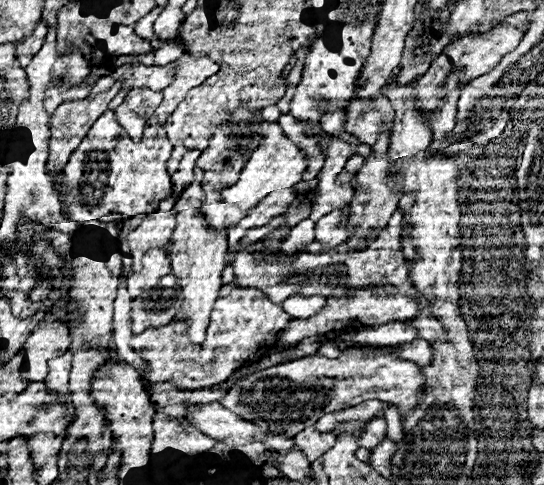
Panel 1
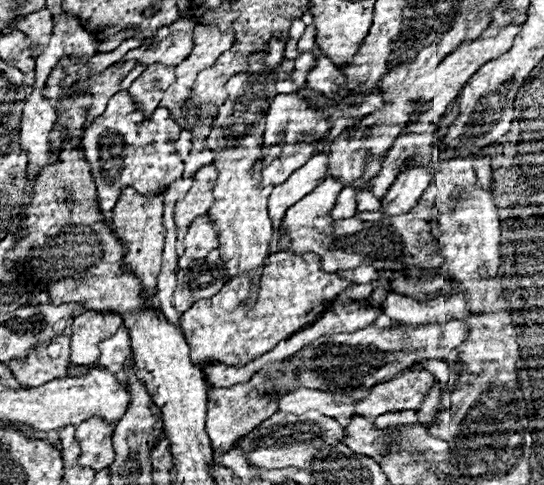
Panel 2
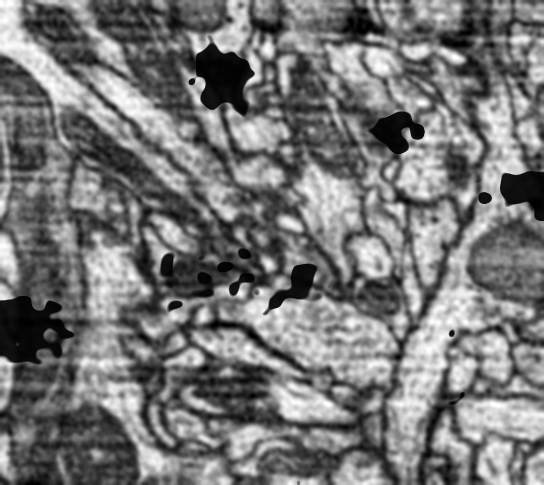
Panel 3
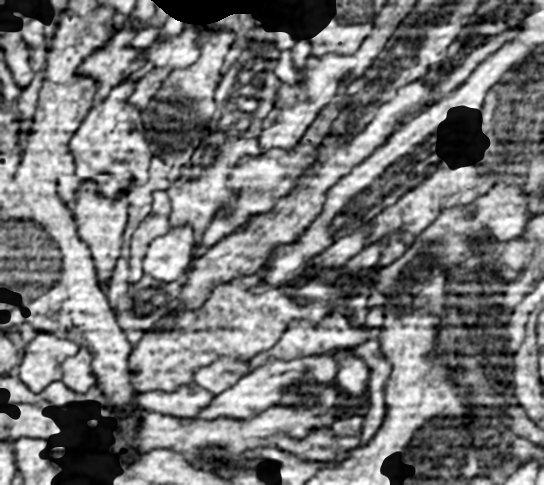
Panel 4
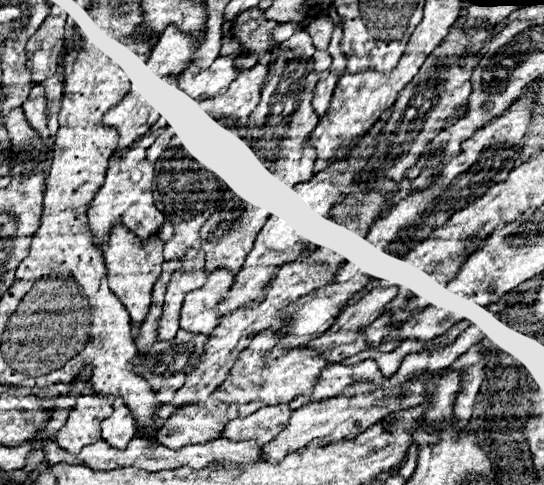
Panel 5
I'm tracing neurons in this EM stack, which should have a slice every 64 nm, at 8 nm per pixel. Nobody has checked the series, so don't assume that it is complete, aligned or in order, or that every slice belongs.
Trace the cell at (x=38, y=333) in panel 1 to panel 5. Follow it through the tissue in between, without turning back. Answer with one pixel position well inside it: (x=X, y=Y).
(x=82, y=427)

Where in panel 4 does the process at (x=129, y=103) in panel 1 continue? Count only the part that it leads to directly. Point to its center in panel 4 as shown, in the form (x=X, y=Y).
(x=145, y=89)

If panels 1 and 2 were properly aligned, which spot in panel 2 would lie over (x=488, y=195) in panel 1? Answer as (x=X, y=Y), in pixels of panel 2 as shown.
(x=526, y=177)

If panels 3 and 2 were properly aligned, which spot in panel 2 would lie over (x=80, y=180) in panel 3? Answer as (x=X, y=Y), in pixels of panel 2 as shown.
(x=489, y=167)

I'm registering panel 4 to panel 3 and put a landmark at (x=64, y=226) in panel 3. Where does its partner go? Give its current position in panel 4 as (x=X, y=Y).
(x=470, y=229)

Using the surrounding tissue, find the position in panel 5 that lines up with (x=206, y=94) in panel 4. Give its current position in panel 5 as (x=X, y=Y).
(x=240, y=126)

